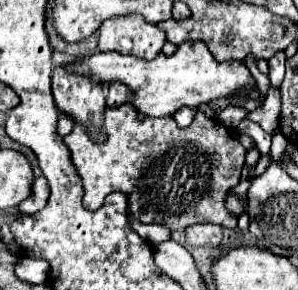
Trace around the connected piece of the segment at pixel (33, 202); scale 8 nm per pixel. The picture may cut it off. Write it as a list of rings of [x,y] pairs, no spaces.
[[[36,177],[32,183],[32,195],[28,199],[24,199],[24,203],[20,205],[20,213],[34,213],[40,211],[40,207],[44,207],[46,199],[48,199],[50,191],[48,191],[48,183],[44,177]]]

